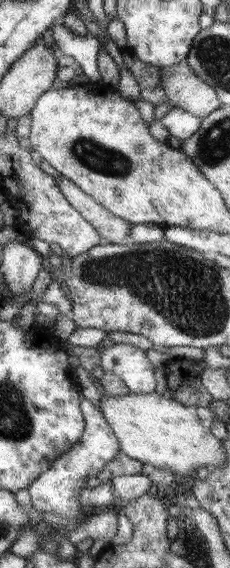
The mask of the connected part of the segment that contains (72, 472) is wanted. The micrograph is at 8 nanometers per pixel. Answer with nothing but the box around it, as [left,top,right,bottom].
[28,394,120,520]

